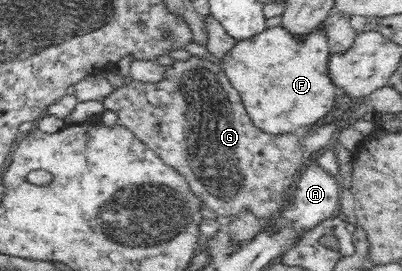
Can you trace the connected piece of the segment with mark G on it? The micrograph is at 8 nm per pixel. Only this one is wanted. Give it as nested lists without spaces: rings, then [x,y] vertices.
[[[193,56],[188,61],[177,60],[166,68],[168,74],[159,83],[132,80],[128,86],[113,90],[101,100],[105,110],[117,112],[118,125],[131,130],[165,164],[185,177],[190,190],[206,208],[214,210],[219,216],[237,218],[251,212],[255,218],[265,221],[280,214],[290,202],[288,191],[307,169],[303,142],[295,133],[272,135],[253,125],[239,93],[231,85],[222,66]]]

